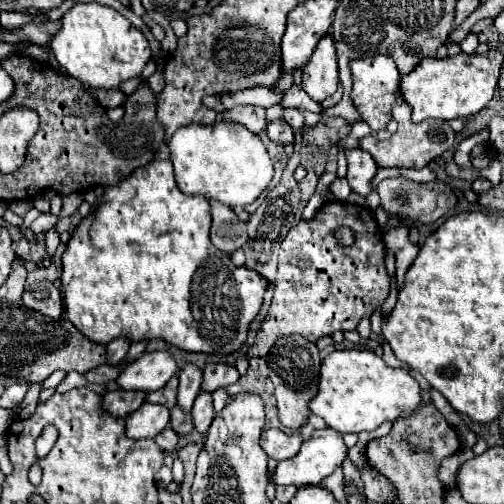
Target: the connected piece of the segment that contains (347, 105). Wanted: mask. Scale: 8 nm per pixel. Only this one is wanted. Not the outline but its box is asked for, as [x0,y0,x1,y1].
[324,79,360,123]

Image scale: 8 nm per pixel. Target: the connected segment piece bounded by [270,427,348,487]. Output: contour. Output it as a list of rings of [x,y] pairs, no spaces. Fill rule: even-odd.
[[[324,427],[312,433],[312,437],[308,441],[302,443],[302,449],[296,457],[286,459],[282,463],[278,463],[276,471],[270,475],[270,481],[274,481],[276,485],[296,485],[296,487],[304,487],[304,485],[318,485],[324,477],[332,475],[342,461],[346,459],[346,445],[342,439],[340,431],[334,431],[332,427]]]

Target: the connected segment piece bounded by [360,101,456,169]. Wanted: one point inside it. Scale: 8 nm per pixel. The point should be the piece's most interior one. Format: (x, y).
(412, 146)

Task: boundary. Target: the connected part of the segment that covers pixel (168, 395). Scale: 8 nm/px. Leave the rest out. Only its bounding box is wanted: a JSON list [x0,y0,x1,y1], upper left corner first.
[146,375,178,409]

